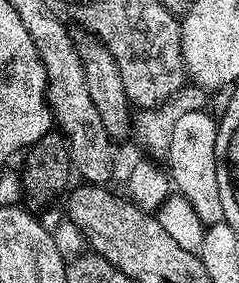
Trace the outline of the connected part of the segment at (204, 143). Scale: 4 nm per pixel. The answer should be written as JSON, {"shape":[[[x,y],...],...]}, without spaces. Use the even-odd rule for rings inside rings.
{"shape":[[[190,110],[177,120],[165,155],[174,189],[193,206],[205,227],[223,221],[221,188],[217,188],[217,132],[219,123],[207,110]]]}

